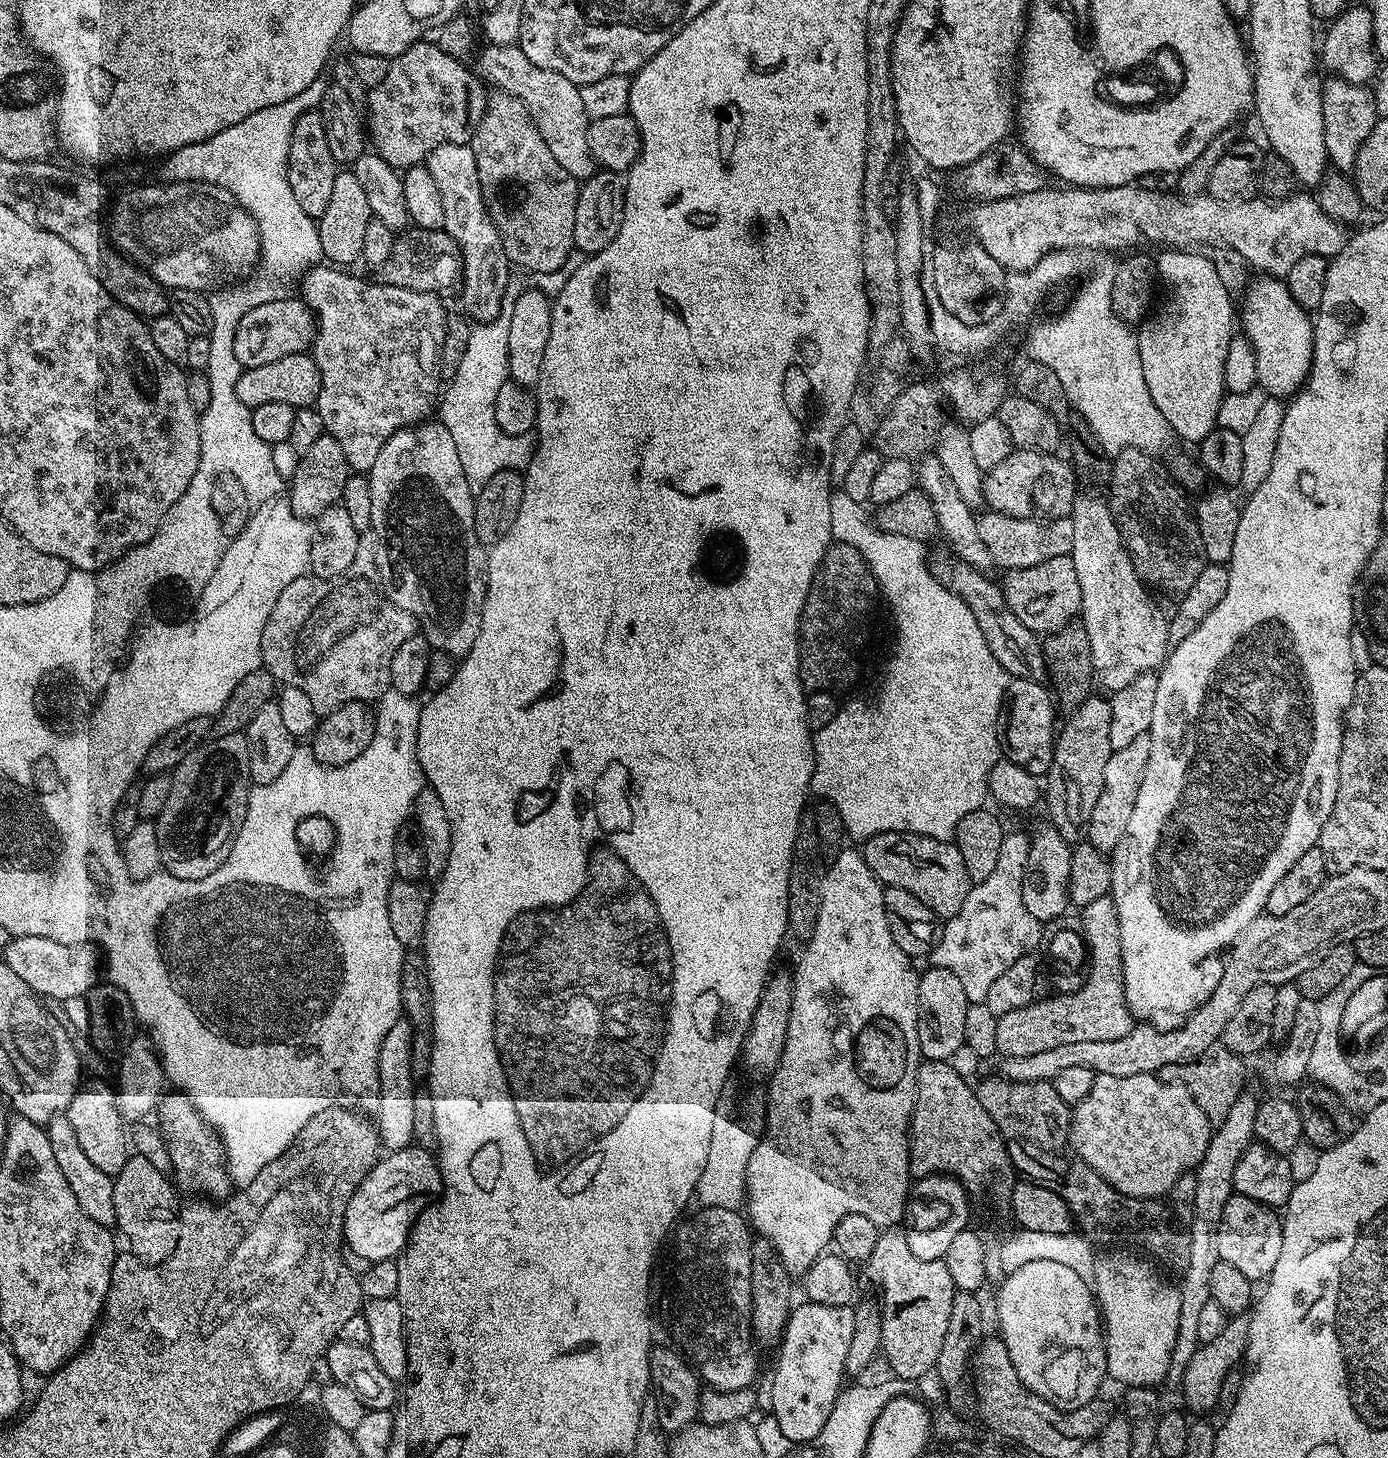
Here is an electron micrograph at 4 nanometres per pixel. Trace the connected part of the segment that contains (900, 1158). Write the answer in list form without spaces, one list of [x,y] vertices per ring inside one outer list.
[[[851,846],[845,847],[843,850],[836,853],[834,859],[827,865],[824,873],[824,881],[822,882],[822,890],[820,891],[820,909],[818,910],[818,922],[814,926],[814,934],[803,945],[804,953],[800,956],[800,961],[796,964],[796,972],[791,973],[792,977],[792,1001],[790,1002],[790,1022],[786,1030],[786,1042],[782,1050],[782,1058],[778,1062],[775,1072],[772,1073],[768,1084],[768,1096],[766,1095],[766,1115],[764,1118],[764,1135],[761,1136],[758,1146],[754,1146],[754,1154],[750,1154],[750,1162],[746,1166],[746,1219],[753,1229],[763,1239],[772,1243],[774,1250],[778,1254],[778,1258],[782,1258],[782,1262],[788,1268],[789,1273],[802,1274],[807,1270],[817,1258],[823,1256],[829,1245],[832,1244],[832,1235],[838,1226],[838,1222],[842,1222],[842,1218],[846,1218],[846,1214],[862,1214],[862,1218],[870,1218],[870,1222],[874,1222],[877,1228],[881,1230],[892,1230],[903,1221],[904,1206],[908,1202],[910,1195],[910,1173],[908,1171],[908,1133],[912,1123],[912,1107],[914,1106],[914,1098],[916,1097],[916,1072],[922,1063],[920,1055],[920,1047],[918,1046],[918,968],[915,968],[913,957],[904,953],[902,946],[898,946],[898,942],[894,942],[894,934],[890,934],[890,926],[886,922],[886,906],[884,905],[884,889],[885,885],[881,884],[876,879],[876,875],[870,870],[870,866],[866,866],[864,861],[863,851],[856,852]]]

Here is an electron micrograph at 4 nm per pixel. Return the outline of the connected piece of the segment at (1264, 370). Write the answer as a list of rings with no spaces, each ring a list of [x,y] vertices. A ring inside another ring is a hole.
[[[1261,275],[1249,283],[1247,292],[1242,297],[1244,313],[1239,313],[1238,320],[1244,323],[1243,335],[1253,348],[1254,360],[1257,363],[1256,383],[1263,388],[1269,397],[1291,398],[1304,387],[1308,371],[1312,368],[1312,325],[1313,317],[1290,294],[1283,279]]]

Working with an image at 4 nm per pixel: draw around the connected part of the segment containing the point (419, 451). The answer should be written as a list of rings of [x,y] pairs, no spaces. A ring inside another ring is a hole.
[[[432,423],[399,428],[378,450],[374,466],[366,473],[370,482],[370,532],[376,538],[376,575],[384,595],[416,619],[433,650],[463,658],[482,626],[488,552],[476,533],[476,497],[467,484],[454,439],[444,424]]]

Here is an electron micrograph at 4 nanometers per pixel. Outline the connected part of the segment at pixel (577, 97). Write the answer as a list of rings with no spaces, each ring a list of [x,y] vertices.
[[[485,43],[483,47],[479,49],[479,52],[481,51],[480,57],[478,57],[479,52],[475,57],[475,60],[477,59],[475,67],[478,69],[479,75],[489,85],[492,83],[491,87],[493,89],[508,92],[514,98],[522,101],[528,108],[528,113],[534,122],[534,126],[538,126],[538,134],[542,134],[542,142],[546,142],[546,147],[550,150],[550,154],[554,154],[554,159],[566,169],[566,174],[570,174],[577,182],[587,180],[594,171],[594,161],[586,142],[586,134],[588,133],[590,121],[582,106],[580,85],[570,82],[570,78],[562,78],[562,74],[554,74],[554,70],[542,70],[542,66],[534,66],[534,62],[530,62],[530,58],[526,58],[526,54],[522,54],[519,43]]]

